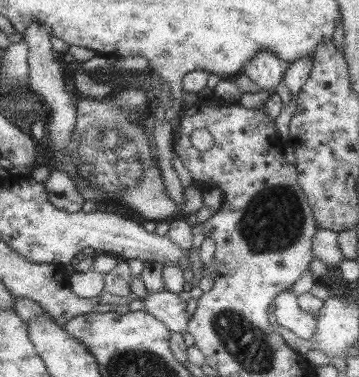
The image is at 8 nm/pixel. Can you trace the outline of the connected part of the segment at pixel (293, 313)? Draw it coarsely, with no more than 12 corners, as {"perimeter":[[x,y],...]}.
{"perimeter":[[290,288],[276,294],[277,324],[311,339],[316,316],[300,308]]}

